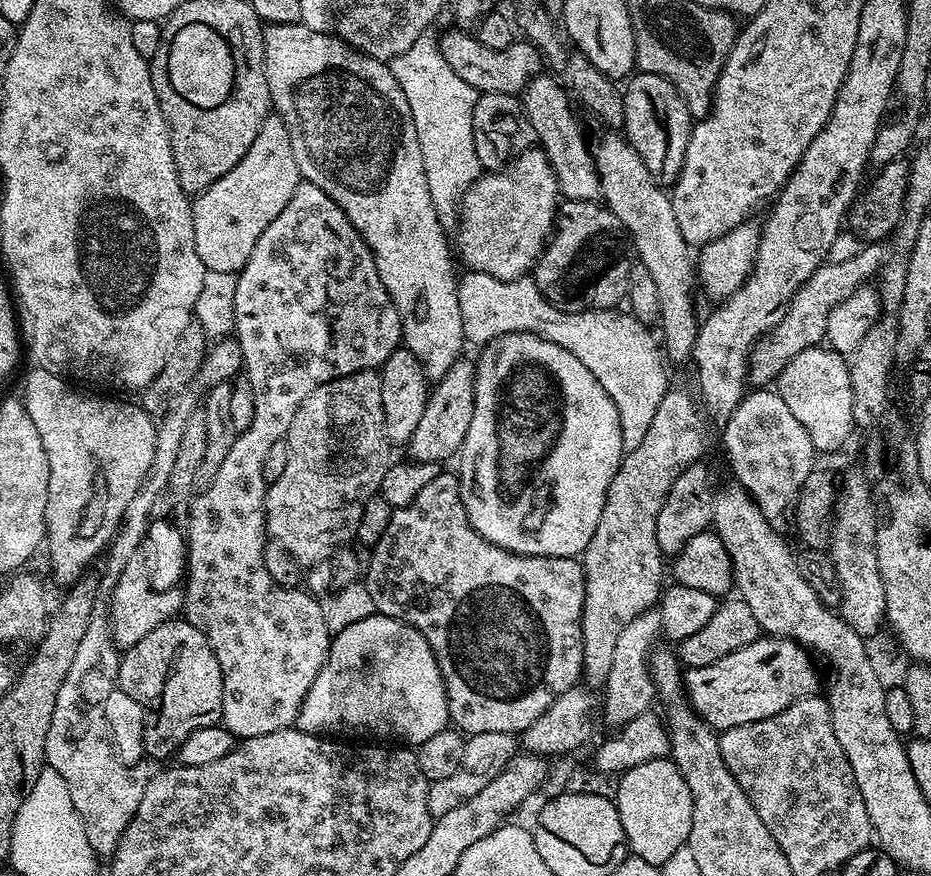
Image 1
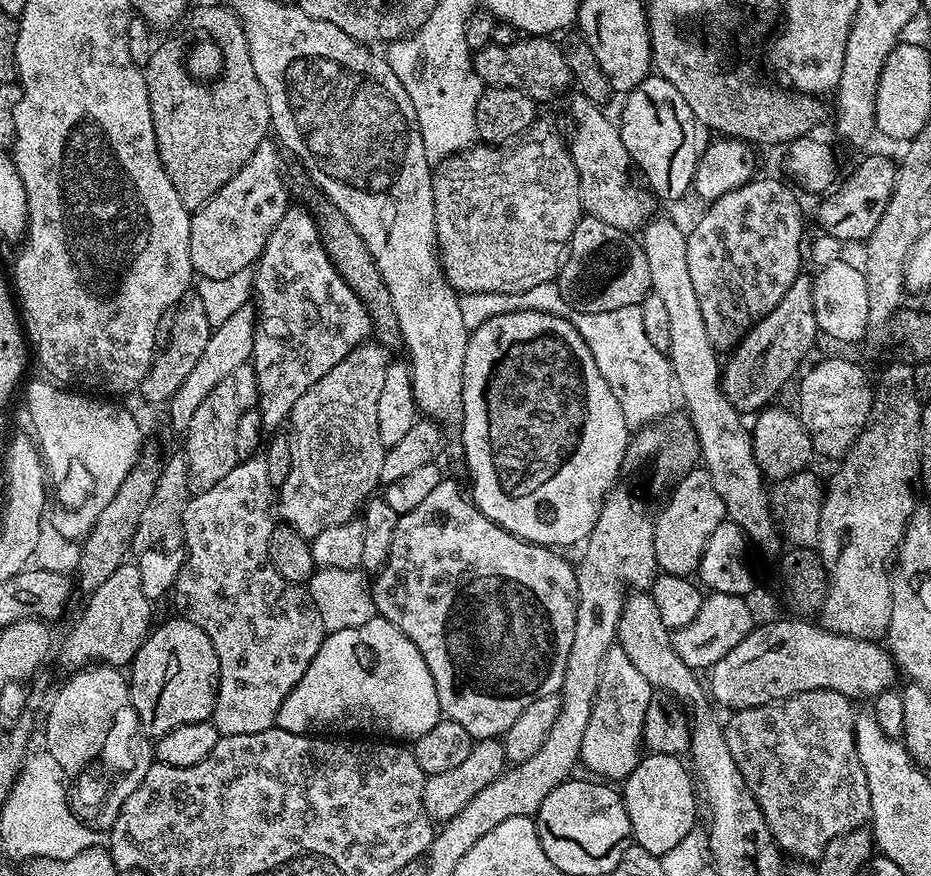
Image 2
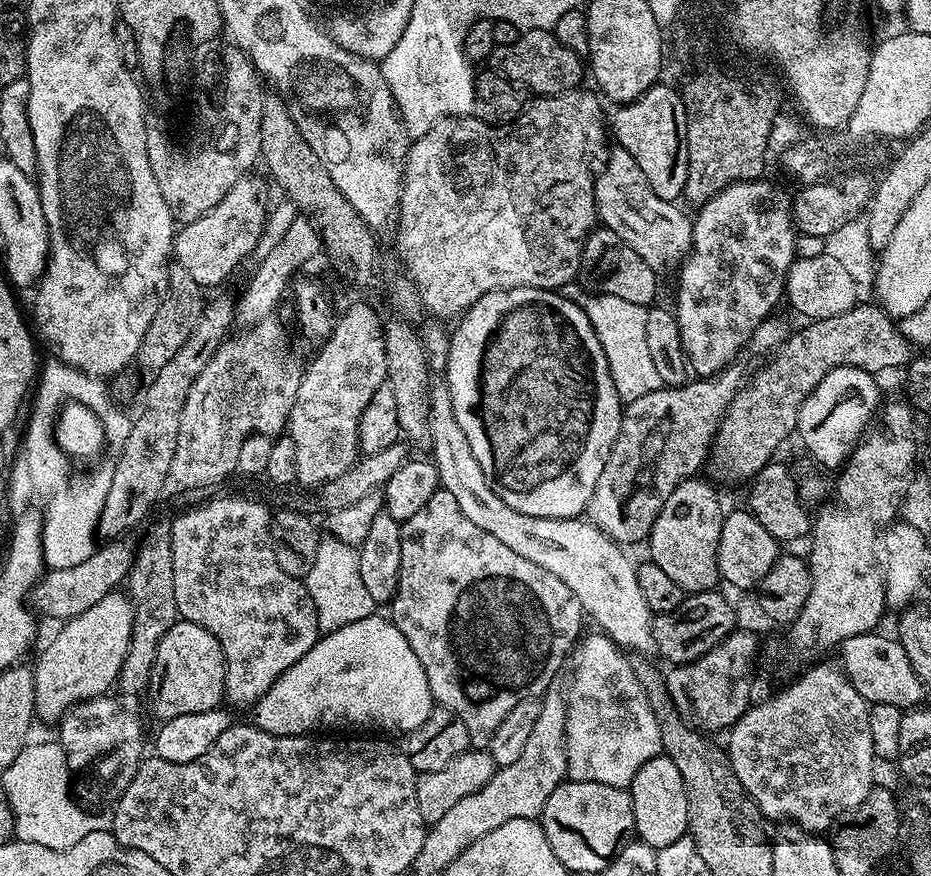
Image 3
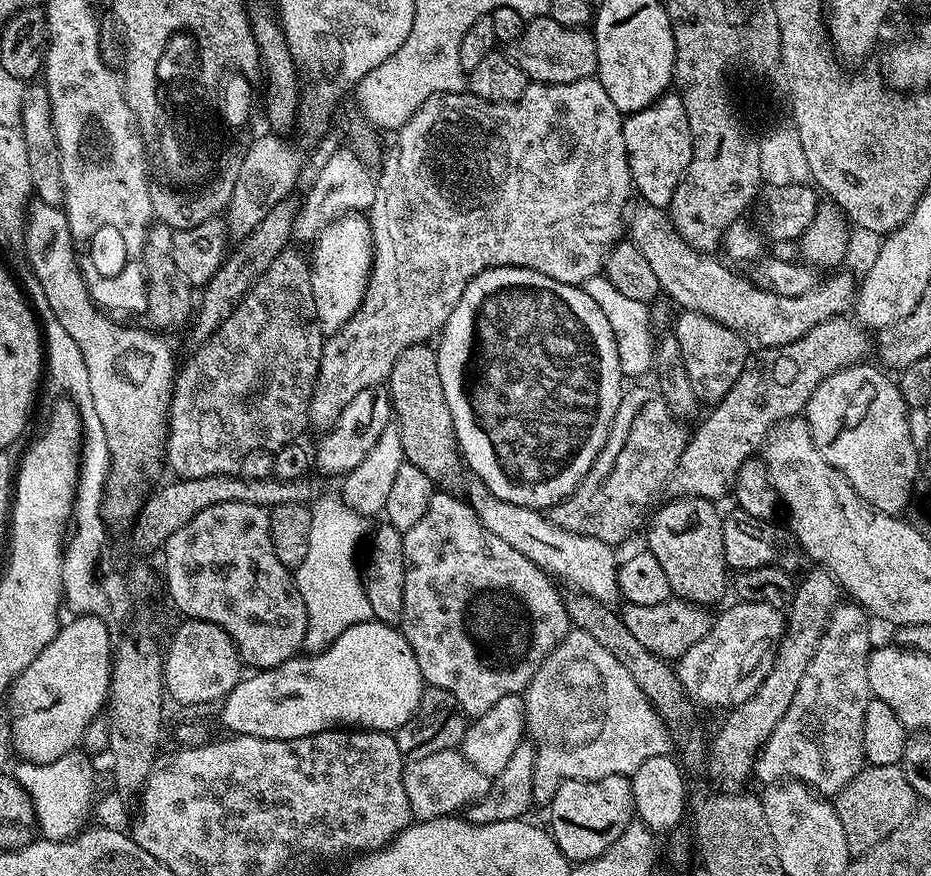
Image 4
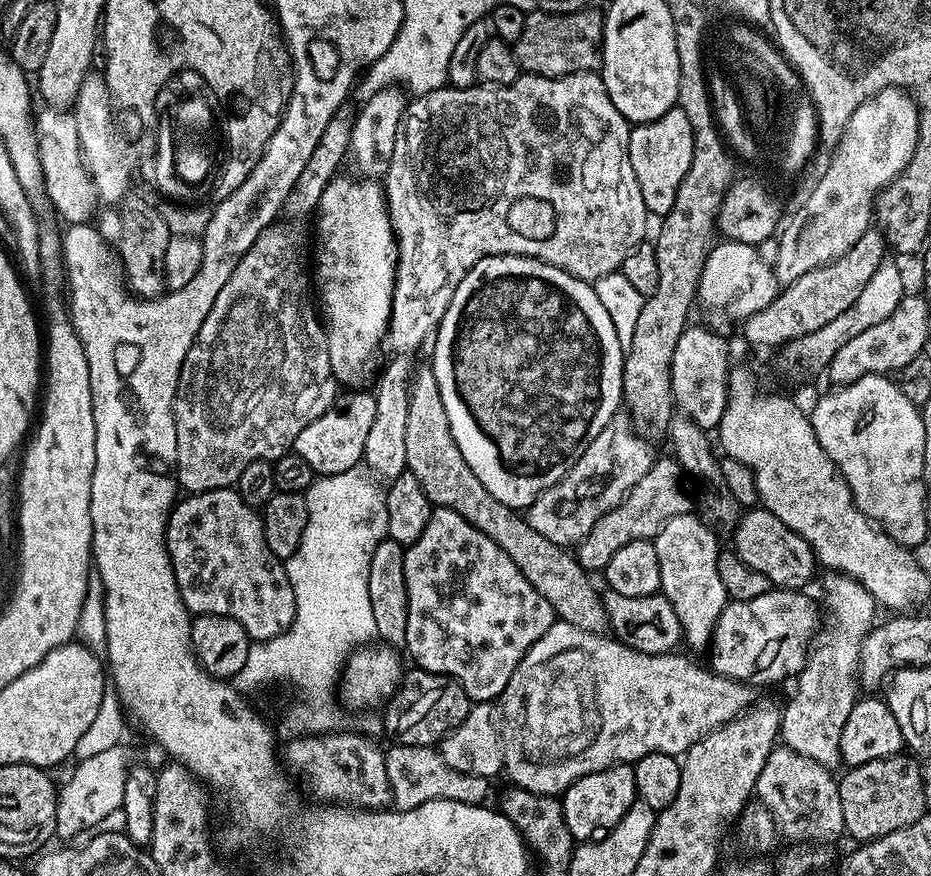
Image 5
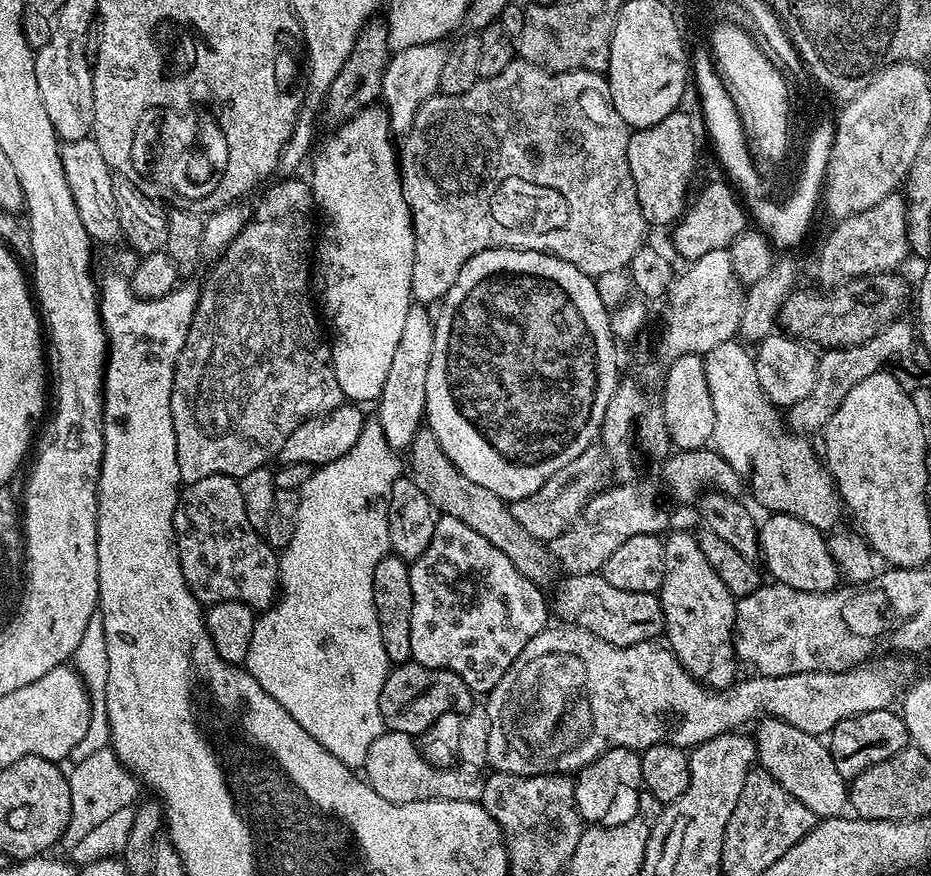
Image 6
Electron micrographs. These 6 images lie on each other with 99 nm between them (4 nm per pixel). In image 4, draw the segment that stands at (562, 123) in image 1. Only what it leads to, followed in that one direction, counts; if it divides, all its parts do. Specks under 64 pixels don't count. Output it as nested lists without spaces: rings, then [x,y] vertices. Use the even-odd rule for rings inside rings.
[[[643,202],[637,203],[637,205],[636,209],[633,207],[627,213],[626,232],[627,235],[632,235],[629,236],[631,243],[636,244],[638,250],[642,250],[642,258],[646,258],[647,264],[653,268],[663,295],[665,297],[668,295],[667,299],[673,305],[675,305],[674,303],[681,304],[679,306],[681,309],[689,312],[701,312],[722,322],[722,326],[726,326],[730,330],[739,332],[753,341],[756,339],[755,343],[761,348],[773,348],[794,342],[798,338],[802,338],[802,334],[806,334],[811,328],[818,326],[818,322],[826,322],[835,316],[843,316],[853,307],[858,284],[855,279],[852,281],[852,276],[848,272],[837,271],[832,274],[837,274],[837,276],[832,276],[829,280],[821,279],[806,294],[798,294],[794,298],[779,296],[776,292],[769,292],[755,283],[747,284],[742,277],[735,276],[727,268],[729,265],[723,259],[715,260],[717,258],[715,255],[691,248],[676,232],[669,213],[665,209],[655,208]]]

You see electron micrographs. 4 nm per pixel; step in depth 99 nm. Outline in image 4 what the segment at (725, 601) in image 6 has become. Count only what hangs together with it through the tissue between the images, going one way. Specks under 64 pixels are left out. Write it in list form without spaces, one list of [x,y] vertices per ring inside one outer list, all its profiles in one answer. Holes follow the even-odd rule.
[[[677,496],[669,501],[669,504],[661,503],[655,509],[656,517],[655,512],[651,517],[647,551],[658,558],[673,593],[679,599],[712,606],[715,600],[723,598],[724,587],[727,589],[730,584],[730,569],[724,560],[722,546],[722,512],[716,509],[719,507],[713,501],[697,496]]]

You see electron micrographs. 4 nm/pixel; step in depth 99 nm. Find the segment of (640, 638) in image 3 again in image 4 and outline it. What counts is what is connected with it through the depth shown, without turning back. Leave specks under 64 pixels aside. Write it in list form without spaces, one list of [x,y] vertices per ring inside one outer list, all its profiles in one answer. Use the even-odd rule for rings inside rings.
[[[472,478],[469,481],[466,493],[468,505],[472,507],[482,526],[490,530],[490,534],[498,534],[498,538],[502,538],[506,546],[514,546],[518,554],[526,554],[530,562],[555,577],[561,576],[566,583],[576,587],[573,589],[585,596],[593,596],[598,602],[609,606],[615,605],[616,599],[621,599],[620,579],[616,573],[618,556],[612,553],[615,552],[613,545],[598,538],[562,530],[562,526],[554,523],[543,511],[506,502],[494,495],[480,480]]]

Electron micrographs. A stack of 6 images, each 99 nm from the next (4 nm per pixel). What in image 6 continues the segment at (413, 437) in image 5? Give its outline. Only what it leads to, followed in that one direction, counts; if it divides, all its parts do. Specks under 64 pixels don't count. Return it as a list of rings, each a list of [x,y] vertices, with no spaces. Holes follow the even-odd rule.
[[[421,427],[416,433],[407,456],[407,467],[408,464],[412,467],[412,481],[419,486],[422,494],[426,494],[426,498],[430,498],[439,515],[458,518],[458,522],[466,522],[466,526],[482,534],[482,538],[486,538],[490,546],[498,546],[498,550],[502,550],[502,554],[506,554],[506,558],[514,562],[514,570],[518,570],[518,574],[530,578],[530,582],[534,582],[540,588],[547,589],[557,579],[558,572],[553,567],[551,551],[515,521],[511,507],[502,497],[494,494],[494,490],[486,490],[486,486],[478,486],[478,482],[470,482],[470,478],[466,478],[466,474],[462,474],[462,470],[458,470],[458,466],[454,466],[450,458],[446,458],[438,438],[434,438],[428,427]]]

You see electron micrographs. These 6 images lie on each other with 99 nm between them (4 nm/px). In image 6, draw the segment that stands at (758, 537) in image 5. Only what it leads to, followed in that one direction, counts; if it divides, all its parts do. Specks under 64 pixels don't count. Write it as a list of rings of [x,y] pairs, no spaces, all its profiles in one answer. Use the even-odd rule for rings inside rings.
[[[777,512],[767,517],[769,520],[759,525],[760,533],[760,556],[762,563],[768,567],[768,572],[773,576],[777,585],[785,584],[794,590],[802,590],[803,592],[831,592],[837,587],[838,569],[832,555],[828,549],[828,542],[825,533],[820,532],[802,522],[798,518],[794,518],[785,512]]]

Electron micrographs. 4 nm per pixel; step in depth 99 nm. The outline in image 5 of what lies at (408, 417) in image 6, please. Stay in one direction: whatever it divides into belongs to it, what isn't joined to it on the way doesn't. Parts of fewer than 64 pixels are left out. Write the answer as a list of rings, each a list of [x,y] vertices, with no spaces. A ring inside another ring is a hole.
[[[396,354],[391,359],[392,361],[381,372],[379,369],[374,380],[374,385],[376,384],[376,388],[374,387],[376,413],[374,414],[374,423],[370,426],[370,434],[366,438],[363,458],[363,463],[377,477],[383,478],[385,476],[385,481],[388,482],[398,478],[408,467],[406,462],[406,417],[410,411],[408,391],[414,371],[411,355]]]

